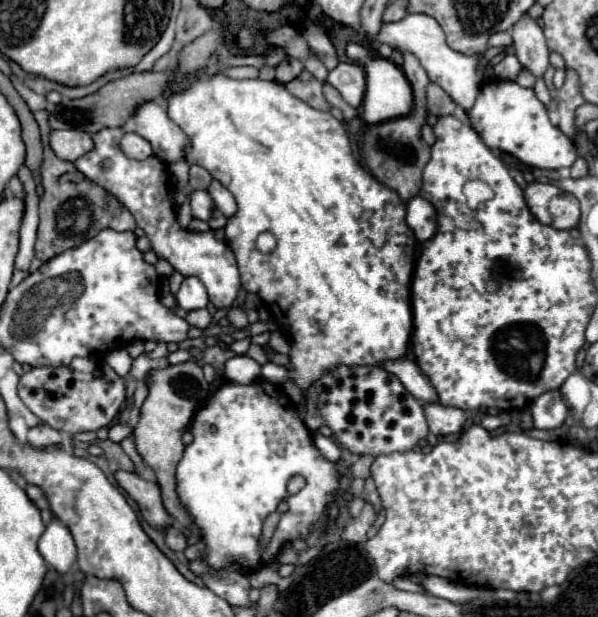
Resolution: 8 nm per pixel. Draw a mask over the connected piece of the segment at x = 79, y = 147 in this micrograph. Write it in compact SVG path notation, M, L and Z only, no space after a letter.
M77 129L51 131L49 145L53 147L55 155L59 159L65 159L65 161L75 161L93 149L91 135L85 131L77 131Z

